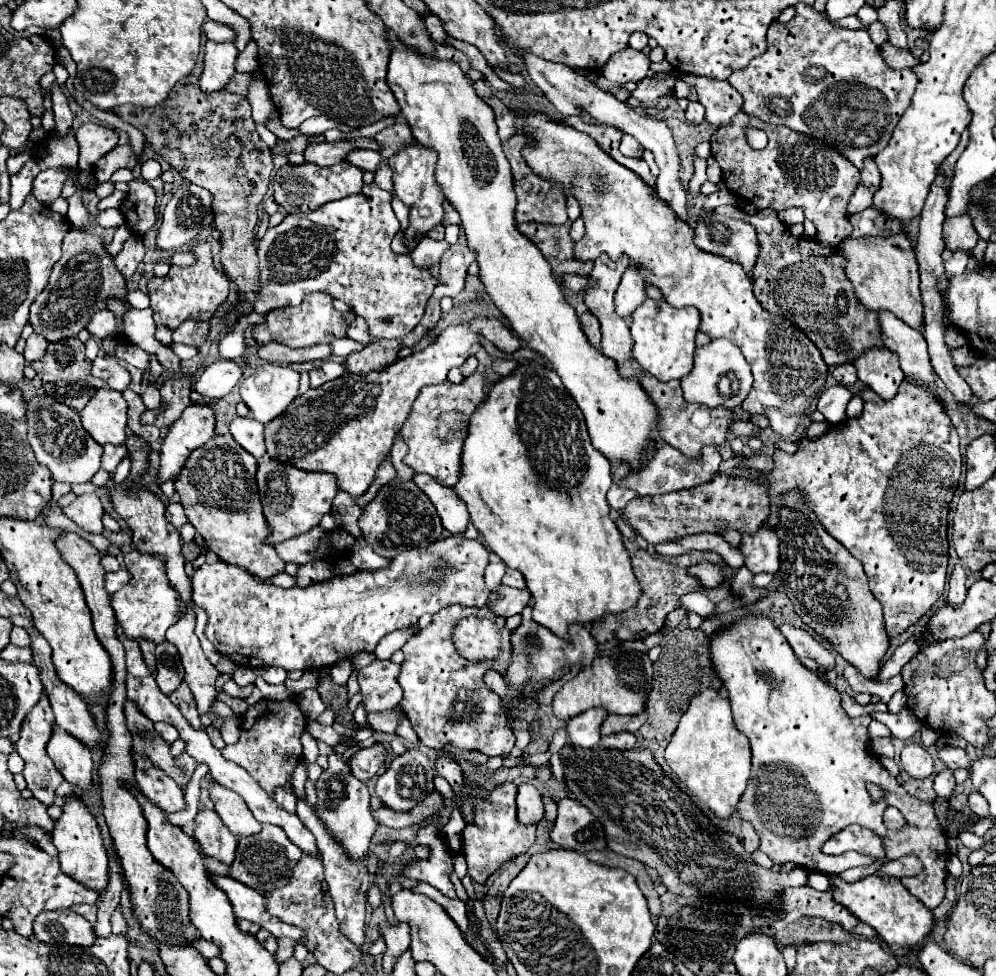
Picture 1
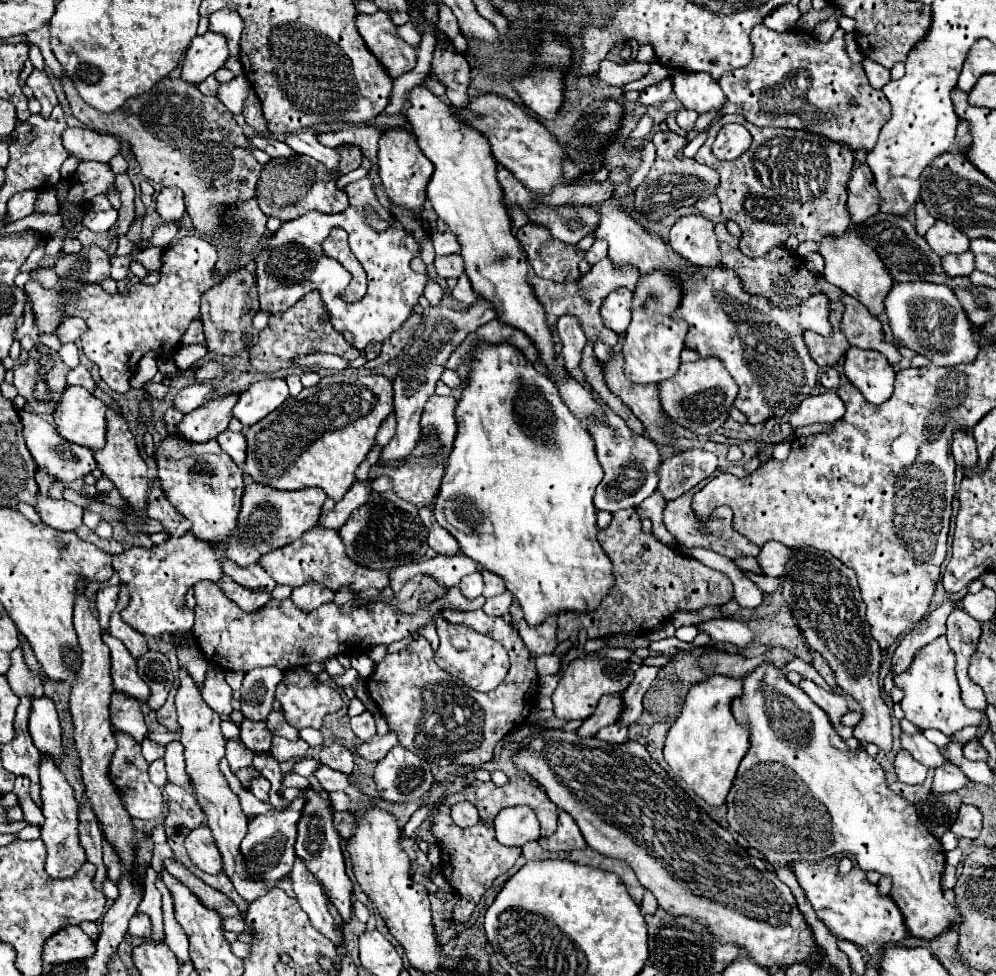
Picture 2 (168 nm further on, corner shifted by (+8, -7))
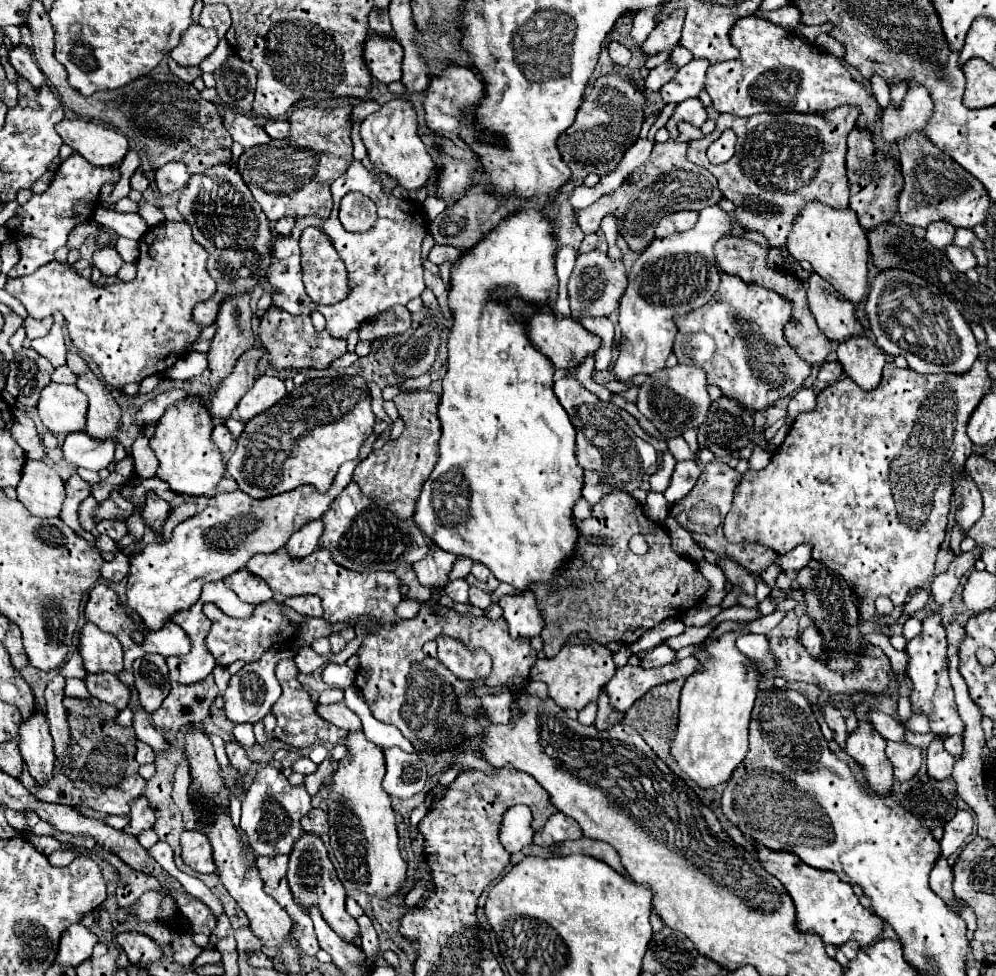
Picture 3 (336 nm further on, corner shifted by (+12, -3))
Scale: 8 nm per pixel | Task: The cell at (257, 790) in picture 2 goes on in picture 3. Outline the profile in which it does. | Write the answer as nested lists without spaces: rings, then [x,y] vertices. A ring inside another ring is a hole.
[[[226,743],[226,755],[240,775],[246,775],[252,769],[252,761],[246,757],[246,751],[238,743]]]

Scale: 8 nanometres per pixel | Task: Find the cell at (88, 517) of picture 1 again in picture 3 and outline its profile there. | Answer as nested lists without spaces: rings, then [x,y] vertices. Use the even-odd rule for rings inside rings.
[[[28,459],[16,487],[18,501],[36,517],[58,517],[64,503],[64,483],[56,469],[44,461]]]

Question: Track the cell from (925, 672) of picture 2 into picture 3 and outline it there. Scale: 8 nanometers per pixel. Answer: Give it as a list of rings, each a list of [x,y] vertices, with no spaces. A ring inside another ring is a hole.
[[[932,611],[922,621],[922,633],[916,635],[906,645],[906,653],[910,655],[908,677],[914,683],[910,699],[912,699],[914,709],[920,709],[928,715],[932,733],[960,735],[964,731],[964,723],[958,715],[956,701],[954,701],[954,691],[952,691],[950,677],[948,677],[946,647],[948,647],[948,641],[946,641],[946,633],[944,633],[944,625],[942,625],[942,615],[940,615],[940,611]]]

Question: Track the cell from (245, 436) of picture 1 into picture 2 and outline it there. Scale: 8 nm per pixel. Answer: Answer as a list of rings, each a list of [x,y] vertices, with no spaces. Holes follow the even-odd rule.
[[[226,429],[216,439],[218,439],[220,447],[242,467],[244,465],[244,457],[246,457],[246,437],[244,437],[244,433],[242,431],[234,433],[234,431]]]

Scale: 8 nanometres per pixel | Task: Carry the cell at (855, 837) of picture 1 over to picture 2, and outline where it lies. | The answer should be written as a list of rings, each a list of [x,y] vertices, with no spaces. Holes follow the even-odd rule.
[[[838,857],[824,861],[796,861],[792,867],[816,915],[838,939],[848,939],[876,957],[884,945],[898,943],[910,935],[898,905],[890,895],[880,895],[878,885],[870,883],[858,865],[854,865],[848,877],[838,877]]]

